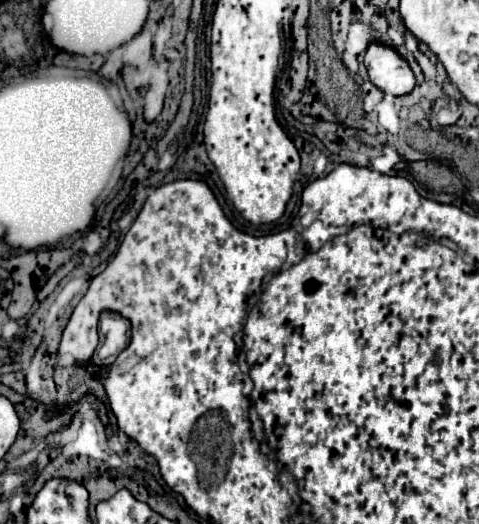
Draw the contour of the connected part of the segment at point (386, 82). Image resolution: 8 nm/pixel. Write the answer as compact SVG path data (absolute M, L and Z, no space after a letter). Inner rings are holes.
M370 44L364 56L370 82L390 96L406 96L414 90L416 78L408 62L390 46Z

